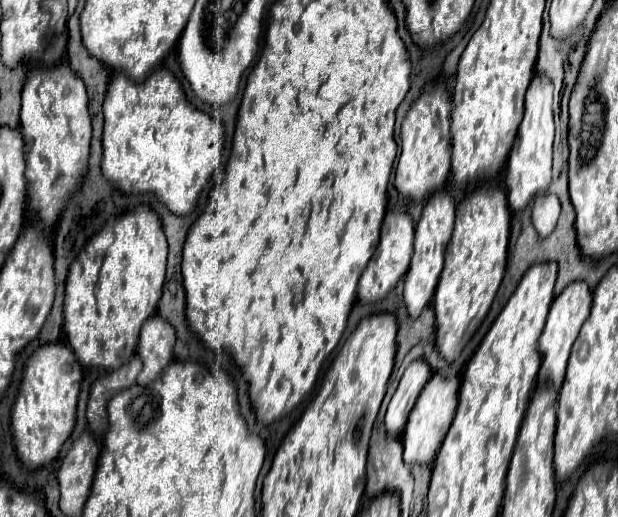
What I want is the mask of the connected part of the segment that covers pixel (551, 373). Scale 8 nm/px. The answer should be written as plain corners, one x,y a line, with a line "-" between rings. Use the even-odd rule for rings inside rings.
575,281
569,283
561,295
555,297
549,315
547,315
547,323
543,329
543,335
539,339
539,351
541,351
541,375
545,379
549,379
553,383
553,387
559,391
563,377
565,377
565,367
567,367
567,359
569,359
569,351
573,341
577,339
577,333
581,329
581,325
585,323
585,319
589,317
589,309
591,309
591,291
587,287
585,281

